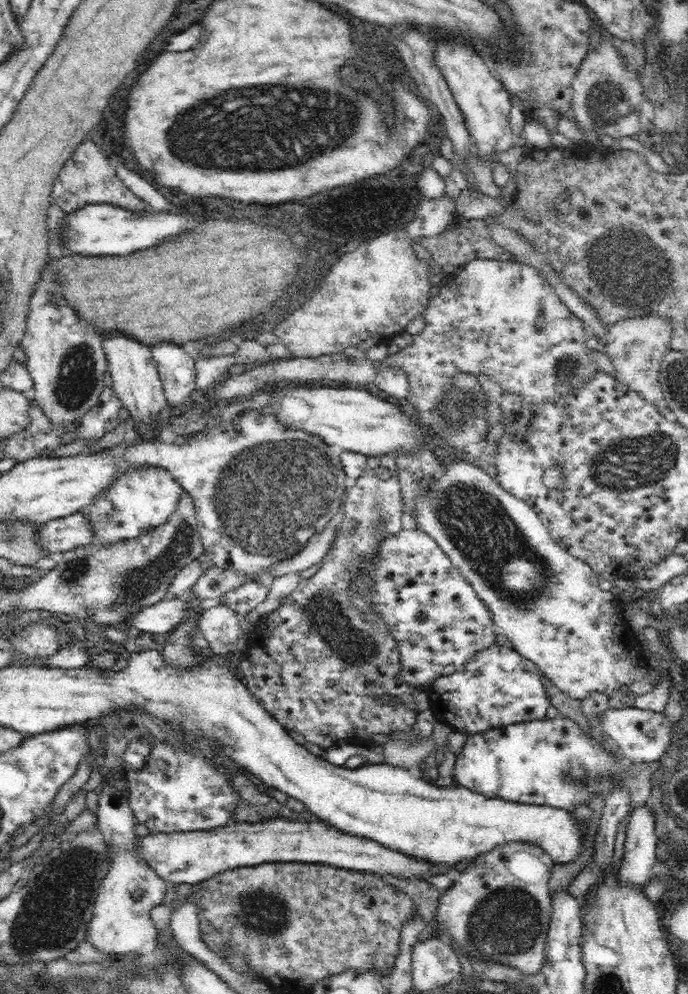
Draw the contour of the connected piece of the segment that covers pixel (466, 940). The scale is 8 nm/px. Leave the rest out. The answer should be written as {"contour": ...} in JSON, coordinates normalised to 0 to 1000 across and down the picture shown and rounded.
{"contour":[[[738,844],[727,847],[712,857],[698,861],[677,877],[660,882],[661,888],[645,896],[635,913],[640,935],[650,938],[669,951],[669,958],[693,967],[721,968],[749,973],[765,980],[783,980],[788,975],[794,932],[802,922],[802,904],[797,900],[795,888],[807,870],[797,855],[785,847],[762,844]]]}

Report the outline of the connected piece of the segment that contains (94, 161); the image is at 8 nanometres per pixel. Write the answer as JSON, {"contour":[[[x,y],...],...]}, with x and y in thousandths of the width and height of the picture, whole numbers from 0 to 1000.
{"contour":[[[128,138],[109,152],[108,157],[94,163],[86,176],[77,185],[74,201],[93,214],[121,209],[128,205],[157,205],[167,209],[182,211],[186,215],[211,218],[218,215],[218,209],[212,206],[212,201],[195,195],[186,187],[174,183],[166,170],[160,168],[158,159],[151,156],[151,152]]]}

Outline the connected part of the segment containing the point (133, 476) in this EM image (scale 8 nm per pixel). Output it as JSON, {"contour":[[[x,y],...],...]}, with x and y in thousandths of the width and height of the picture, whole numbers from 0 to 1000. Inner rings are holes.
{"contour":[[[186,466],[166,475],[166,481],[151,493],[137,497],[122,522],[131,532],[131,545],[163,549],[192,544],[205,537],[224,533],[253,515],[266,489],[246,474],[228,466]]]}

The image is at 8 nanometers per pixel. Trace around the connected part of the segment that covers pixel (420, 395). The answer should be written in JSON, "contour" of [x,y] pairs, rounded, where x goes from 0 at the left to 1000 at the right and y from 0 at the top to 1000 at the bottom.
{"contour":[[[703,260],[682,264],[669,270],[660,282],[650,287],[642,286],[631,300],[624,302],[618,317],[621,327],[616,334],[602,338],[602,344],[570,357],[565,363],[593,373],[610,414],[628,409],[663,375],[701,373],[714,376],[741,395],[751,394],[767,404],[788,404],[791,400],[818,396],[831,388],[840,388],[866,372],[866,366],[853,356],[844,321],[837,320],[808,297],[792,276],[773,267]]]}

